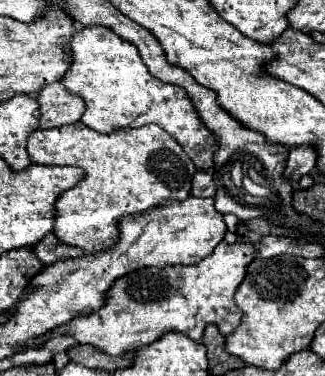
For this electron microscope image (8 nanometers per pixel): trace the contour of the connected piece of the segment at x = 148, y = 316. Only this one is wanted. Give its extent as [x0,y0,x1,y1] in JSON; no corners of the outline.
[39,241,255,355]

